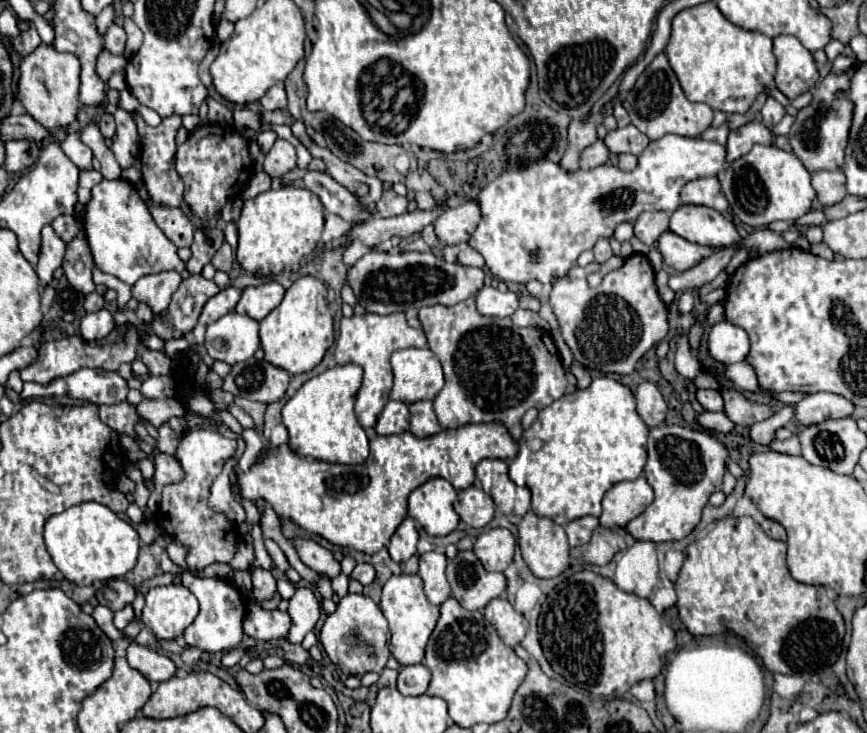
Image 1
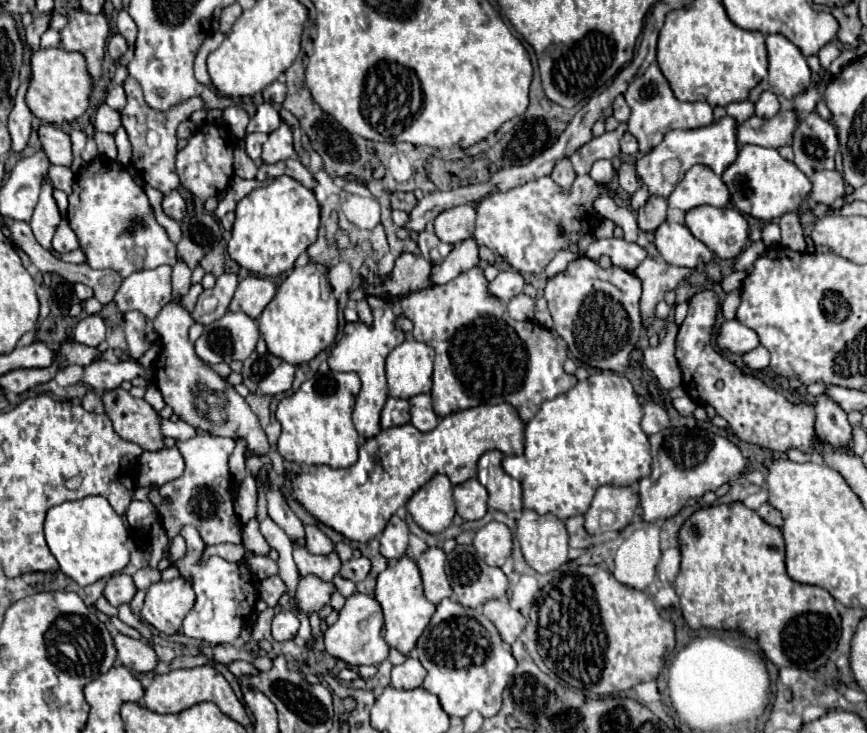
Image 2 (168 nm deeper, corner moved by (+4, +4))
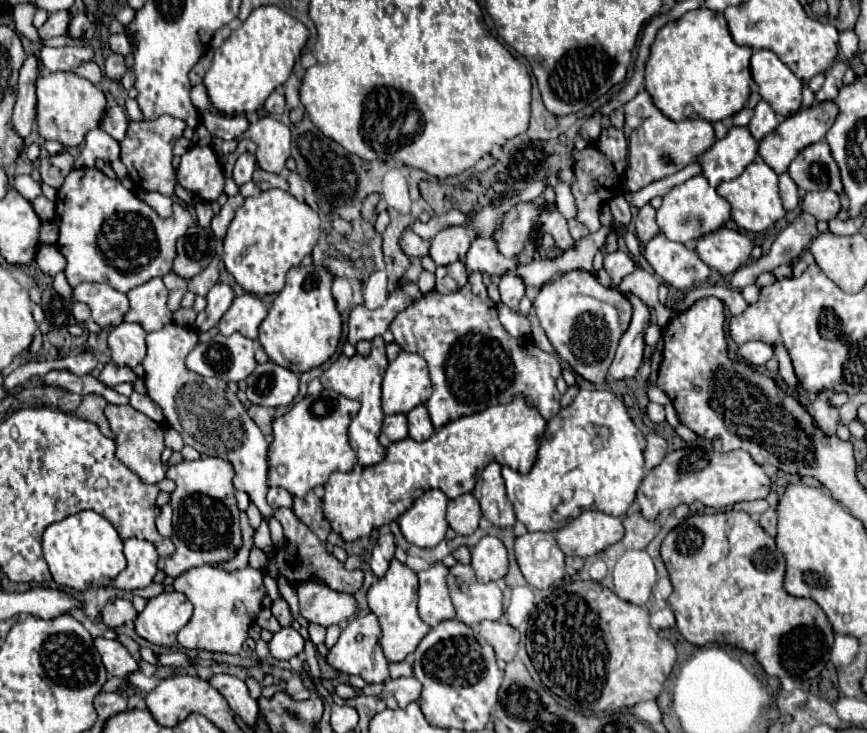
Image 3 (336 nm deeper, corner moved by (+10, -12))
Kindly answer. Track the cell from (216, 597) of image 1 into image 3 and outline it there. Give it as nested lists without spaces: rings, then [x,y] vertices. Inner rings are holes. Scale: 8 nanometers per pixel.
[[[210,564],[196,566],[178,576],[174,580],[174,588],[176,592],[186,594],[194,606],[190,622],[178,632],[178,644],[186,650],[210,650],[226,654],[238,654],[242,650],[242,644],[248,638],[248,628],[258,618],[262,600],[266,596],[264,572],[252,566],[234,572],[214,568]]]

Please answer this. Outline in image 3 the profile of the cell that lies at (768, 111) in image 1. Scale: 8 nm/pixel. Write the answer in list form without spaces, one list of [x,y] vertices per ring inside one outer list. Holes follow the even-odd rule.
[[[760,100],[758,106],[754,108],[754,116],[752,116],[750,124],[748,124],[752,136],[756,140],[762,140],[766,134],[774,132],[776,126],[778,126],[778,118],[776,118],[774,110],[764,100]]]

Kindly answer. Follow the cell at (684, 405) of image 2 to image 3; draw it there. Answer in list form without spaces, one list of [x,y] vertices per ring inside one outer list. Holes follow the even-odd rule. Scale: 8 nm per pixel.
[[[648,402],[646,410],[648,410],[648,418],[650,418],[654,424],[660,424],[660,422],[666,420],[666,418],[664,418],[664,406],[660,406],[660,404],[656,404],[656,402]]]

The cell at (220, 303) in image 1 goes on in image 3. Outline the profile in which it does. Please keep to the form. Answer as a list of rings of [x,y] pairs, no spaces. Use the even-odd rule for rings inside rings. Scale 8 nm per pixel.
[[[218,282],[218,284],[214,284],[214,288],[210,288],[206,300],[208,300],[206,310],[198,314],[196,324],[194,324],[194,328],[198,332],[206,332],[220,322],[220,318],[224,316],[224,312],[230,308],[230,304],[234,300],[234,292],[228,284]]]

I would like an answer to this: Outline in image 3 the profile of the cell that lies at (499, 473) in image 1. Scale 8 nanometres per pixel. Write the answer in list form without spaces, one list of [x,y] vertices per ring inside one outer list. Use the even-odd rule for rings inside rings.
[[[496,462],[488,464],[486,470],[479,476],[472,493],[482,508],[484,518],[488,518],[494,526],[508,528],[514,526],[516,516],[510,500],[506,498],[506,488],[500,470],[502,470],[500,464]]]

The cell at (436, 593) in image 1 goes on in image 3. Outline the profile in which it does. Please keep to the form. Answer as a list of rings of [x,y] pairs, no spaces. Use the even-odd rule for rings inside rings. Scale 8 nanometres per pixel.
[[[442,562],[432,564],[428,570],[420,572],[420,590],[418,590],[418,614],[428,626],[438,626],[442,620],[454,618],[454,606],[448,594],[448,568]]]

